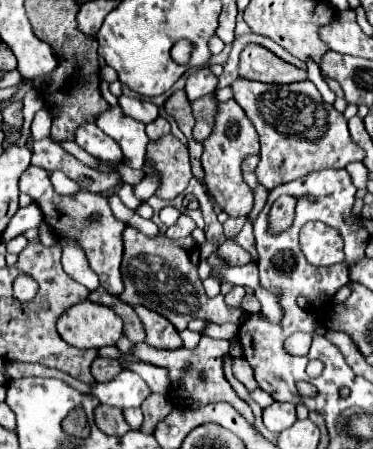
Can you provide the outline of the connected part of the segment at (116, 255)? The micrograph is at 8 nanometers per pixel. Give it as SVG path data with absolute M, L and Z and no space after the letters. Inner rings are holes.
M28 166L28 170L20 178L20 192L26 192L44 212L44 220L54 228L58 236L70 236L80 242L90 262L90 268L98 274L100 286L112 296L120 296L124 290L122 274L120 274L120 260L122 260L122 230L126 228L124 222L112 216L106 196L92 194L92 192L78 192L76 196L60 196L54 192L48 172L38 166Z

